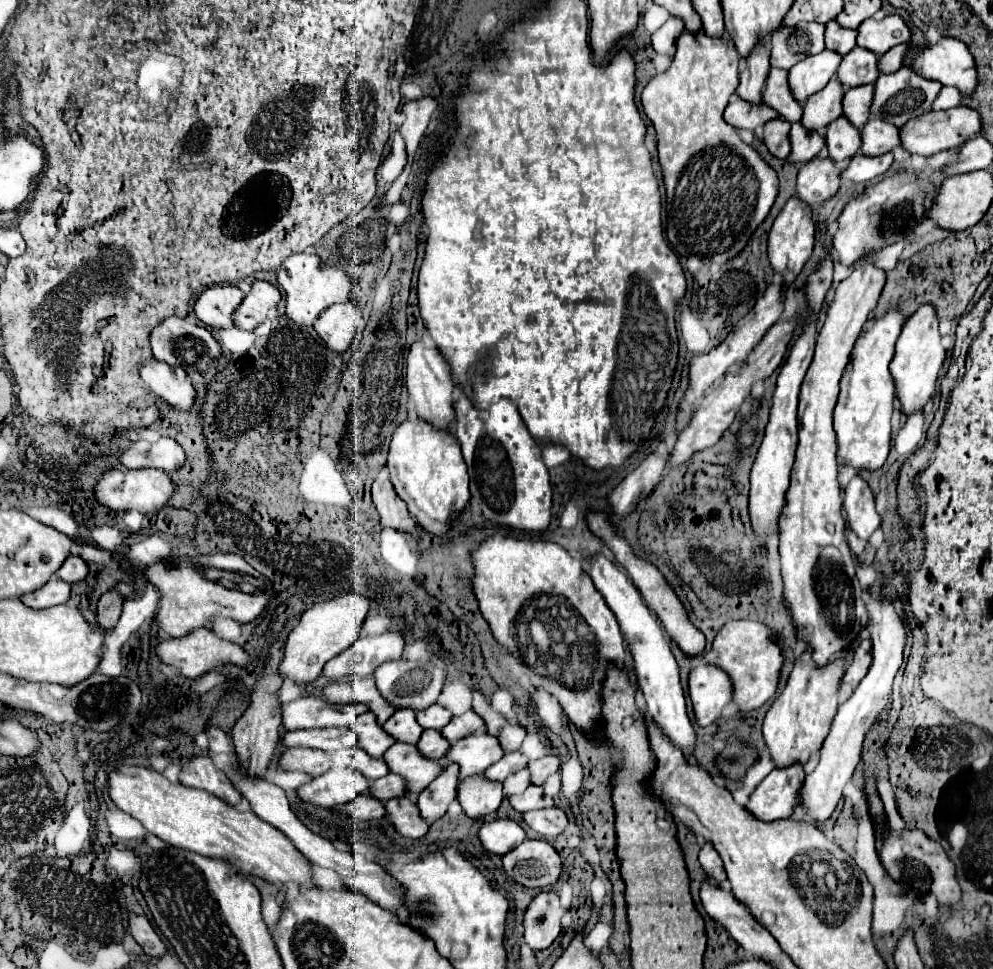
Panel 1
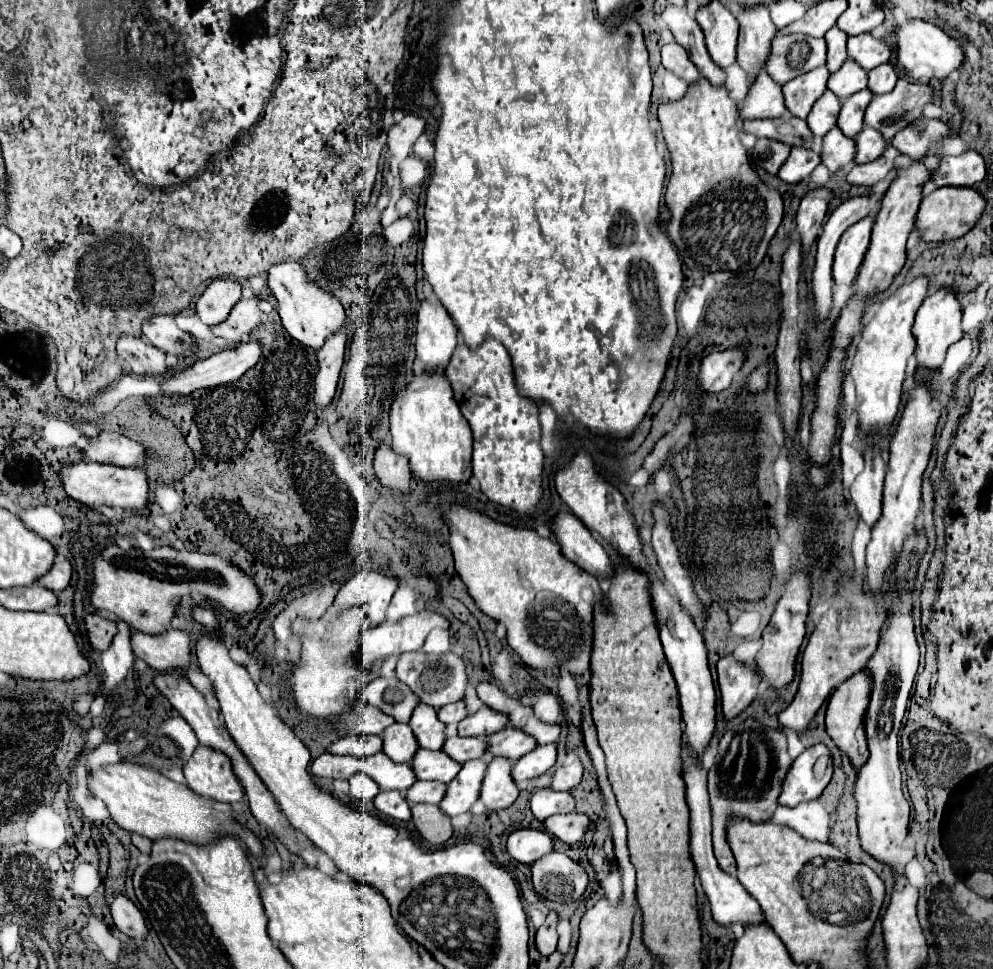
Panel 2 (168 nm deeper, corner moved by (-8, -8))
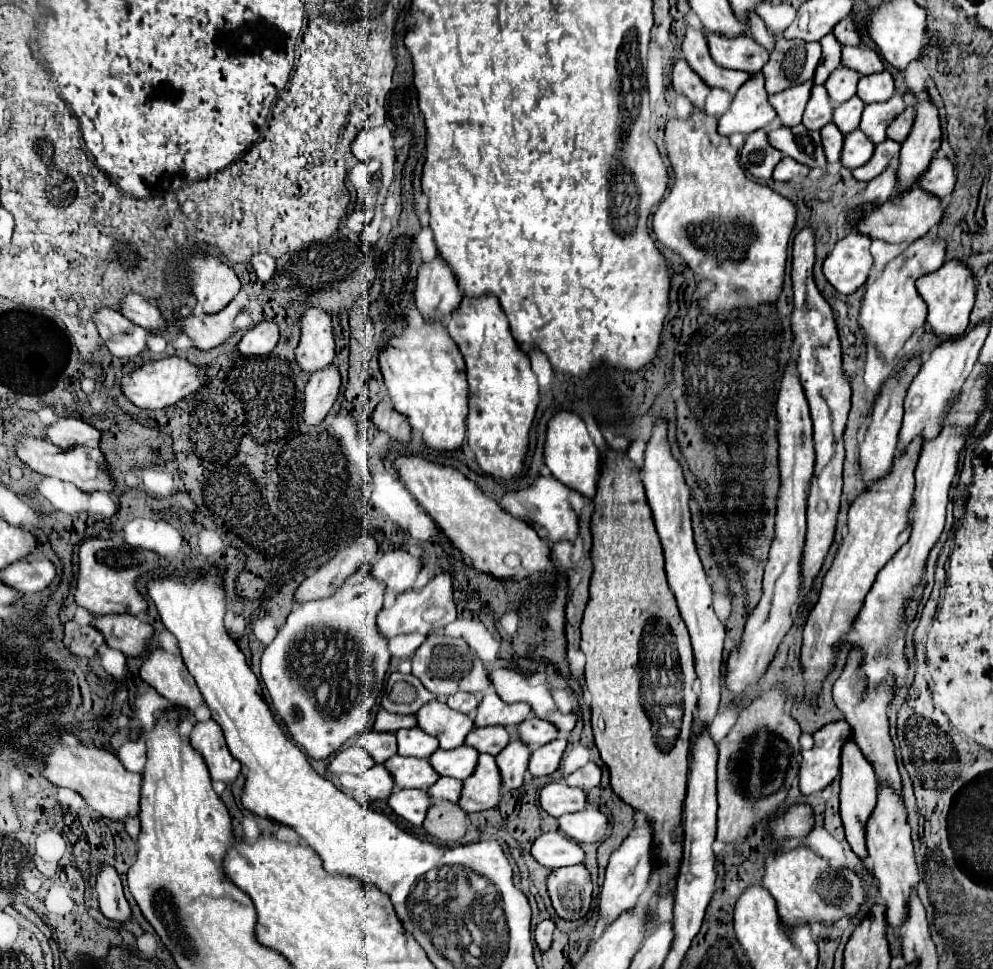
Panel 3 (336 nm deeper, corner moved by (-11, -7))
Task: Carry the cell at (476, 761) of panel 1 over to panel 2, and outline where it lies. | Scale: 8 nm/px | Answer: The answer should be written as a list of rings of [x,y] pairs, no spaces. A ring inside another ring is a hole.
[[[503,728],[501,732],[495,732],[489,736],[489,754],[491,756],[503,756],[509,760],[519,760],[527,752],[535,748],[533,736],[527,736],[527,732],[517,728]]]

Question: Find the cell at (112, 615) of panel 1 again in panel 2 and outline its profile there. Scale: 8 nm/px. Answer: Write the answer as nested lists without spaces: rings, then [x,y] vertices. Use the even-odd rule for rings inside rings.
[[[89,614],[85,616],[85,628],[87,628],[87,638],[93,650],[107,650],[113,636],[117,634],[117,626],[113,620],[107,618],[99,618],[97,614]]]

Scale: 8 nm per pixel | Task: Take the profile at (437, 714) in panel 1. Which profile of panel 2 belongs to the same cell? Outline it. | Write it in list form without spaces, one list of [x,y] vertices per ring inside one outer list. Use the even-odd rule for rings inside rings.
[[[453,702],[453,704],[447,704],[447,706],[439,708],[437,716],[439,716],[439,720],[445,722],[445,724],[457,724],[457,722],[461,722],[461,720],[467,716],[465,702]]]

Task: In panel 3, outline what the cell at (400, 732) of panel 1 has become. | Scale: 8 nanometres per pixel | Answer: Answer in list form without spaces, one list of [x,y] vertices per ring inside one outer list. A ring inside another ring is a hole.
[[[430,701],[416,713],[418,727],[440,741],[440,749],[454,749],[464,743],[464,737],[474,727],[468,715],[452,711],[444,701]]]

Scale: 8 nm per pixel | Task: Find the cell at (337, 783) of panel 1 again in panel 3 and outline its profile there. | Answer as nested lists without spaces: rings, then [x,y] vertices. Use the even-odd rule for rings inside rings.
[[[374,765],[370,767],[362,777],[362,787],[364,791],[372,797],[372,799],[388,799],[388,795],[394,789],[394,781],[390,777],[390,773],[382,767],[382,765]]]

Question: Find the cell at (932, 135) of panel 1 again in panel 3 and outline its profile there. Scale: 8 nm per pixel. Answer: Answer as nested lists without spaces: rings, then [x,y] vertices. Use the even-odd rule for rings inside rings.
[[[908,103],[906,111],[898,119],[894,119],[894,123],[888,127],[888,137],[896,143],[904,143],[908,133],[912,131],[914,119],[916,119],[916,107],[912,103]]]

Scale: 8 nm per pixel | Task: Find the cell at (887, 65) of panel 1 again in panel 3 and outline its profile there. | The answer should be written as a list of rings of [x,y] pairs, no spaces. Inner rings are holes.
[[[888,71],[866,75],[858,83],[858,97],[864,99],[864,103],[876,103],[890,99],[894,93],[894,79]]]

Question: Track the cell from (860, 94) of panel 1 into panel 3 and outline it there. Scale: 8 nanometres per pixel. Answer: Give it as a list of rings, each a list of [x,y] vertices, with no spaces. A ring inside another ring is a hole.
[[[854,95],[852,99],[848,99],[846,103],[842,103],[834,109],[834,123],[842,135],[848,135],[850,131],[854,131],[860,125],[862,111],[864,111],[864,101],[858,95]]]

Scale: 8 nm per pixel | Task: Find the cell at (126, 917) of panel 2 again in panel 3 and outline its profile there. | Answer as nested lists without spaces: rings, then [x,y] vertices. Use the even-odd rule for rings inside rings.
[[[104,865],[100,869],[100,875],[96,879],[96,893],[100,901],[100,911],[116,923],[126,923],[132,919],[132,909],[130,903],[124,897],[120,877],[114,867]]]

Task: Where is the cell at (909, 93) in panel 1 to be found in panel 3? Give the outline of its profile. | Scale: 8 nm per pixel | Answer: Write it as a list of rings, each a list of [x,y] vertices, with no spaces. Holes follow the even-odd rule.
[[[894,93],[884,103],[870,103],[864,107],[860,129],[868,135],[872,143],[882,143],[886,139],[888,125],[906,109],[906,101],[902,93]]]

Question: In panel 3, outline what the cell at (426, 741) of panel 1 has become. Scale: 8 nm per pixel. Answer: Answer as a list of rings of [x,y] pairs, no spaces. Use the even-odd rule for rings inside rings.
[[[482,727],[482,729],[472,729],[466,735],[466,745],[474,747],[478,753],[488,753],[488,755],[498,755],[510,741],[510,735],[504,727]]]

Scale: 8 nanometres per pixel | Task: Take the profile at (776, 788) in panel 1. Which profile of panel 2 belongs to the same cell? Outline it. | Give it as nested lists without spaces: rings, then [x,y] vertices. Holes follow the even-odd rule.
[[[825,744],[809,746],[801,756],[795,758],[791,770],[787,772],[779,804],[793,808],[801,802],[821,796],[821,792],[831,780],[831,774],[833,774],[831,750]]]

